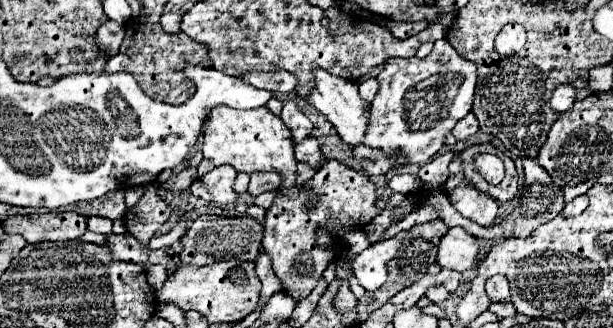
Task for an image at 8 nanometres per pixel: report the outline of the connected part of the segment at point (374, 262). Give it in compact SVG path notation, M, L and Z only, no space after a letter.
M408 230L396 234L390 240L380 240L352 260L352 270L362 288L372 292L386 282L386 264L394 258L394 254L400 248L400 238L404 238L406 234Z

